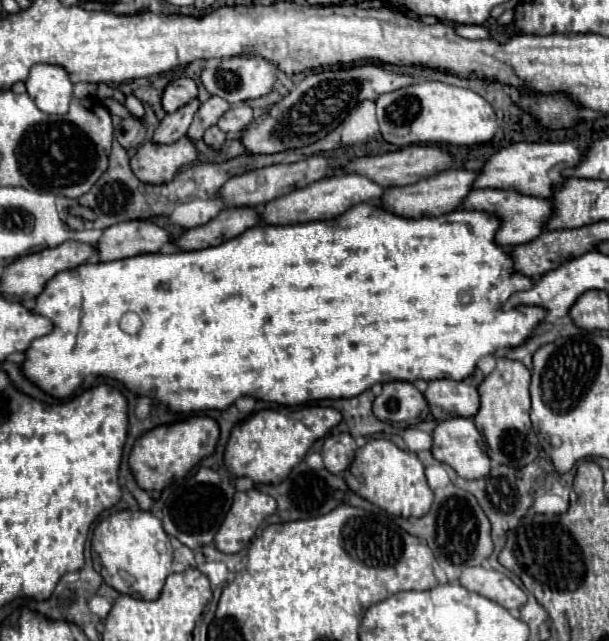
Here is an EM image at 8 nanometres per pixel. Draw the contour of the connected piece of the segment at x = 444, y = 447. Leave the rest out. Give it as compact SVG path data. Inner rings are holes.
M452 417L446 421L440 421L432 433L432 457L436 461L442 461L450 465L460 477L464 479L482 479L490 473L490 457L486 455L484 439L474 427L472 419L466 417Z

